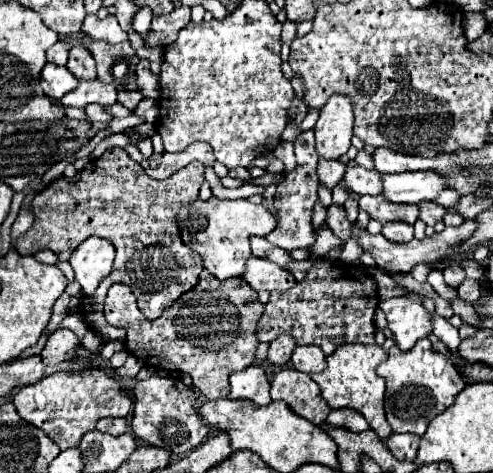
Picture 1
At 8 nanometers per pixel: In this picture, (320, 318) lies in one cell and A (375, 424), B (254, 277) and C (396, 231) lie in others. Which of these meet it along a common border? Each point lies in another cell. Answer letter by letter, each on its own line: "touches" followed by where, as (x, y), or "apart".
A: touches (348, 344)
B: touches (283, 290)
C: apart

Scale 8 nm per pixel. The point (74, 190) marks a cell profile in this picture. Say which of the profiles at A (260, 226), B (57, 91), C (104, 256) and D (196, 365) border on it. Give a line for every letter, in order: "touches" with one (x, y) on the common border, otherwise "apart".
A: touches (186, 244)
B: apart
C: touches (112, 264)
D: touches (135, 300)

